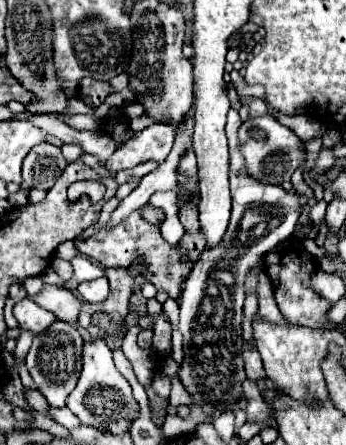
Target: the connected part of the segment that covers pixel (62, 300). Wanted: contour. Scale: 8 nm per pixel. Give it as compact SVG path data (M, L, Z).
M45 285L41 295L35 297L35 303L51 311L59 321L67 321L73 325L77 323L81 307L85 305L83 299L75 297L71 291L57 287L57 285Z

